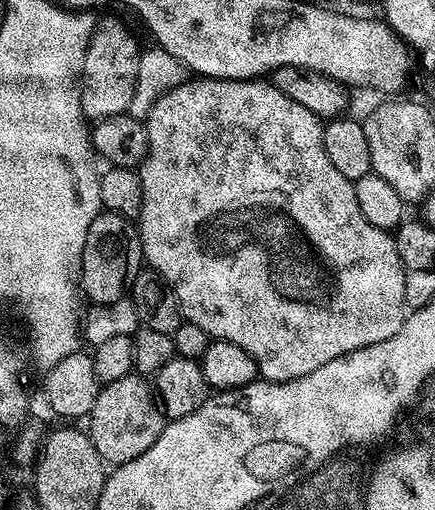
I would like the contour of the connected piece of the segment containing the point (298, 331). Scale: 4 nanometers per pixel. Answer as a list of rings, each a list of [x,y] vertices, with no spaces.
[[[195,76],[193,79],[186,80],[180,87],[160,95],[160,99],[156,99],[156,103],[151,105],[149,113],[145,114],[144,124],[148,131],[150,151],[140,166],[142,210],[136,221],[138,235],[142,238],[142,256],[145,264],[149,268],[156,270],[168,283],[168,287],[176,295],[178,306],[182,308],[182,315],[185,320],[196,323],[196,327],[204,327],[204,331],[211,339],[236,343],[236,347],[244,347],[244,351],[248,351],[248,355],[252,355],[259,374],[268,381],[291,381],[292,379],[300,379],[304,375],[312,375],[312,371],[324,367],[326,363],[332,363],[333,360],[338,360],[349,353],[370,348],[378,343],[384,343],[388,339],[392,339],[392,335],[396,335],[402,330],[408,316],[406,276],[404,275],[404,267],[400,263],[400,255],[396,251],[394,238],[387,230],[380,227],[372,227],[372,223],[368,223],[368,219],[364,219],[364,215],[360,215],[360,206],[356,203],[354,183],[344,179],[344,175],[340,175],[340,171],[336,171],[336,167],[332,167],[332,162],[328,160],[328,151],[324,151],[323,122],[315,113],[308,111],[308,107],[300,107],[300,103],[296,103],[293,99],[288,99],[288,95],[284,95],[284,91],[280,91],[266,79],[229,81],[219,77]]]

